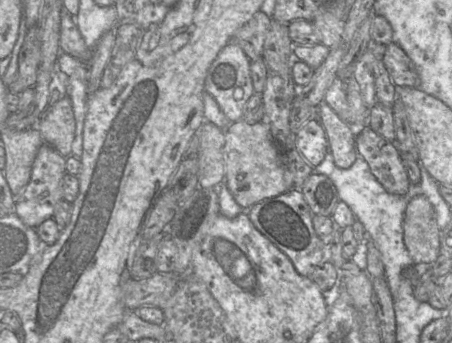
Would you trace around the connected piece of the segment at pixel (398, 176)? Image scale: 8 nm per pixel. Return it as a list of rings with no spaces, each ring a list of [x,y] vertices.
[[[365,126],[355,138],[358,156],[365,159],[371,173],[391,194],[405,195],[410,181],[394,143],[377,134],[370,126]]]

